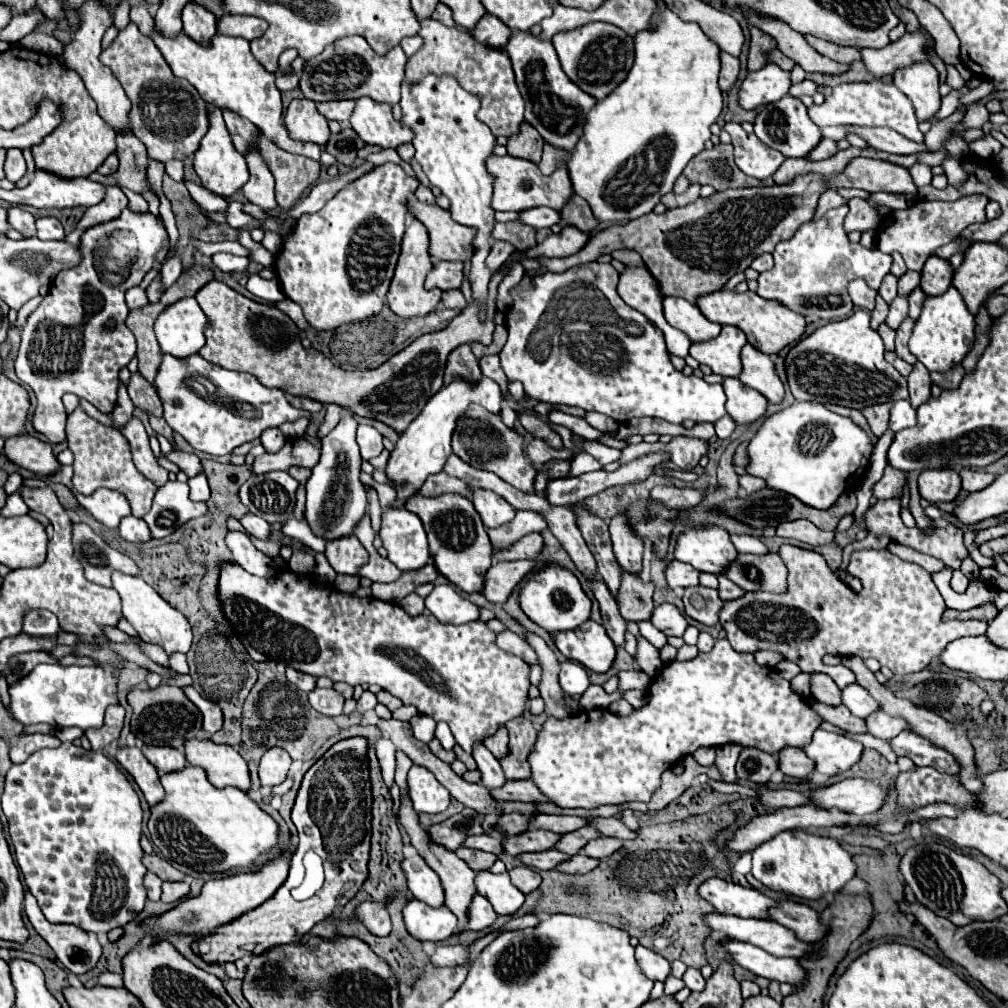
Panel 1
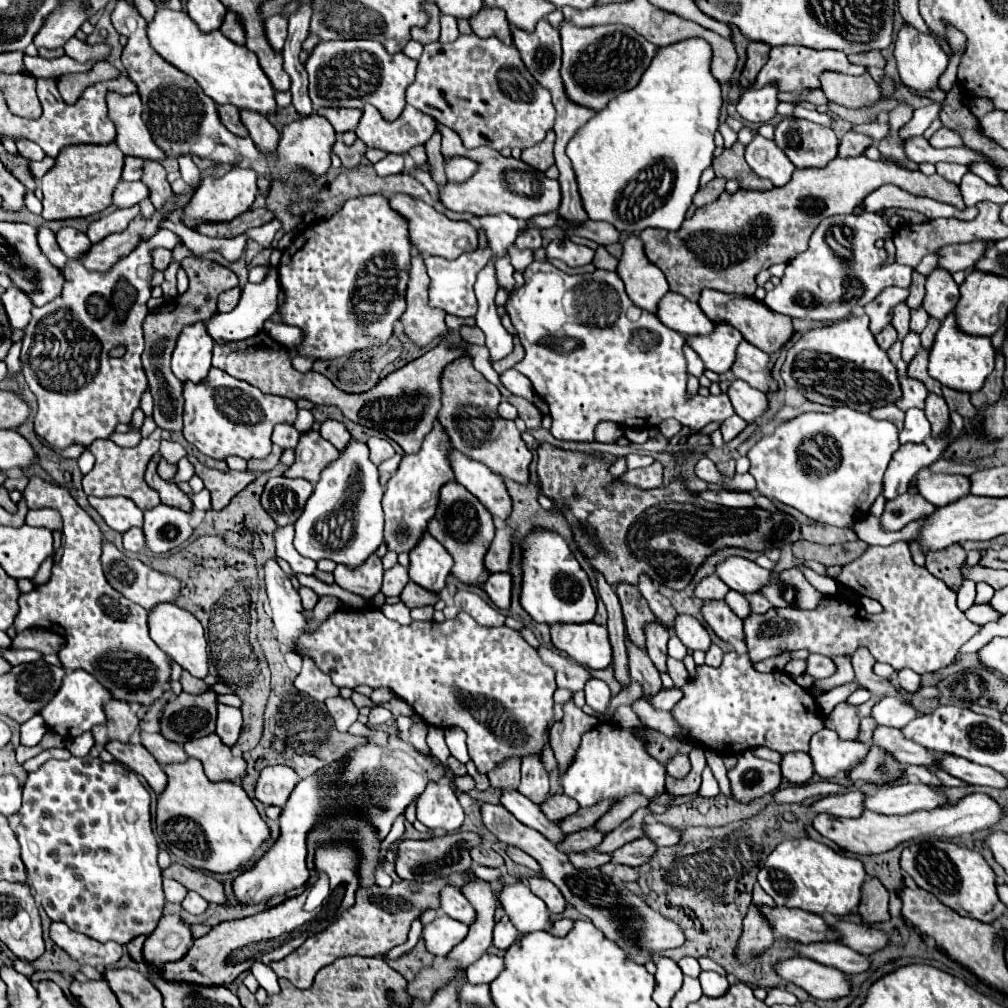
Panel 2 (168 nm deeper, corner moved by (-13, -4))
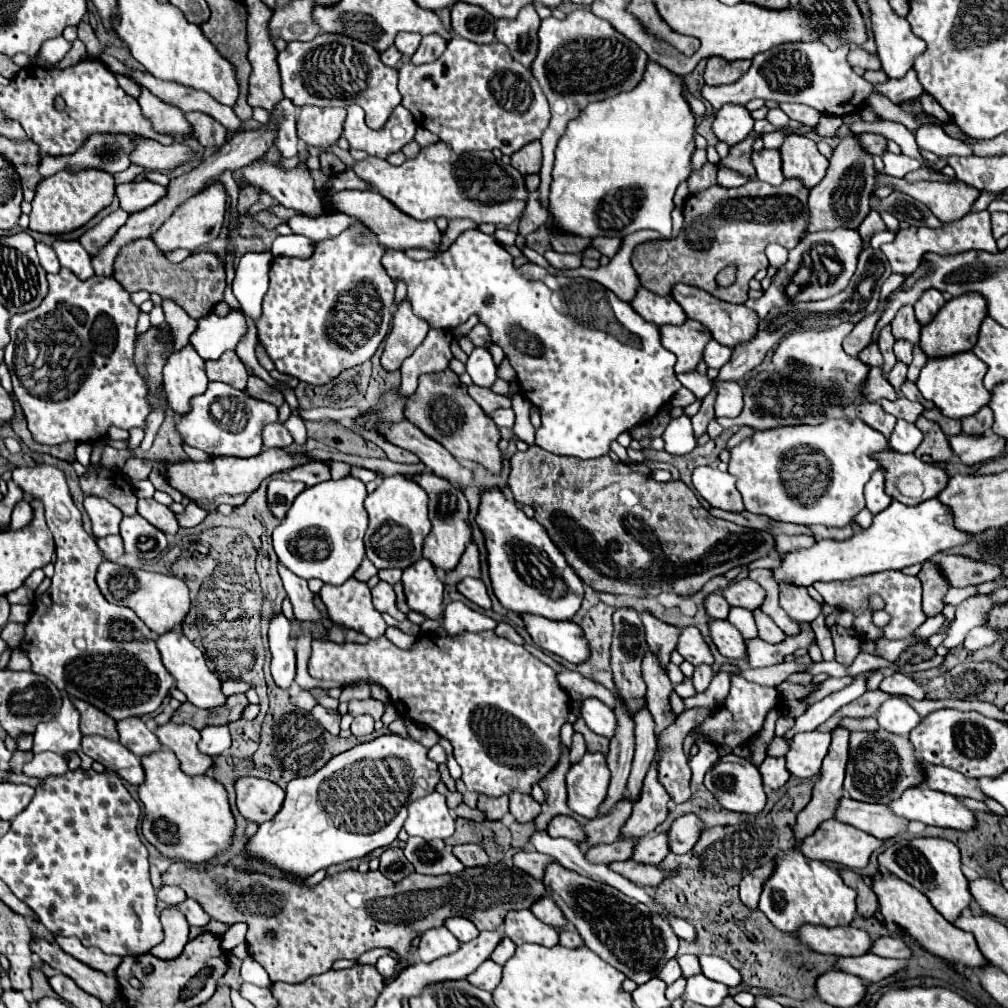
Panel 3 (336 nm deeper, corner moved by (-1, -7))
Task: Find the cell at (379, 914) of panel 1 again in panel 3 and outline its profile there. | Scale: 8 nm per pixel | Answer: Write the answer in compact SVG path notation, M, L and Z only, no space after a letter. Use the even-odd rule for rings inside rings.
M173 863L163 873L165 885L179 885L187 897L195 899L207 915L223 923L247 923L247 945L249 955L265 967L271 981L287 981L287 983L301 983L313 975L325 973L337 959L359 959L365 951L377 947L389 947L399 953L398 964L393 979L403 971L403 967L411 965L409 943L415 935L425 933L431 927L443 925L443 919L451 915L463 915L471 919L479 931L495 931L503 923L503 915L509 909L529 909L535 899L545 895L545 887L541 881L531 879L527 873L519 871L515 865L495 863L487 867L465 869L459 875L421 875L413 873L411 877L393 883L385 879L379 871L359 873L359 871L343 871L333 877L325 877L319 885L307 889L301 879L287 879L287 877L269 877L265 873L249 873L243 869L233 867L207 867L207 869L193 869L185 863Z

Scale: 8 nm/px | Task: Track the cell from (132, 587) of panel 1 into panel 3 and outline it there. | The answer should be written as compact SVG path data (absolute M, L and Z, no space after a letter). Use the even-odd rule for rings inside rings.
M175 627L163 635L157 635L155 645L161 653L165 669L175 677L177 687L187 695L187 701L191 701L195 707L201 707L201 709L217 707L217 703L225 703L225 695L221 693L219 677L213 671L209 671L205 655L183 635L181 627Z

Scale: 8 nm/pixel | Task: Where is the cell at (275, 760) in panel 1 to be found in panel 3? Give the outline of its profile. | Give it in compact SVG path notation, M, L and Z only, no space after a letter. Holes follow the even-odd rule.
M241 777L235 783L237 791L237 809L247 821L265 823L275 815L285 799L285 791L267 779Z

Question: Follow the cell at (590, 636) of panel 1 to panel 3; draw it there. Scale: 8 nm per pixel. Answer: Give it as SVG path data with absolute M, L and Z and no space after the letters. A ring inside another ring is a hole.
M523 615L523 621L537 647L555 653L569 663L583 663L591 657L583 629L577 623L549 621L537 615Z

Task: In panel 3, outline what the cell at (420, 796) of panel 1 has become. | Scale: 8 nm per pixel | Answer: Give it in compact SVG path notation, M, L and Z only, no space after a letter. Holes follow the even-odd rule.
M433 791L409 803L405 831L423 839L447 839L455 831L455 817L445 805L445 797Z

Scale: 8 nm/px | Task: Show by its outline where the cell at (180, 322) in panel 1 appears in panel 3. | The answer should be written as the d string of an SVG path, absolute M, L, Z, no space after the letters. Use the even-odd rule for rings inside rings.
M191 343L169 355L163 367L163 385L169 407L177 415L187 413L191 397L201 395L207 389L207 383L203 359Z

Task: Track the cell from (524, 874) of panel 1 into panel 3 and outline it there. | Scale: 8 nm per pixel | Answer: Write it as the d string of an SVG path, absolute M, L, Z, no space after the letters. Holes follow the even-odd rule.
M543 895L541 899L537 899L531 905L531 911L537 919L541 919L543 923L555 927L555 929L563 929L567 925L567 919L563 919L563 913L559 911L559 907L555 905L555 901L547 895Z

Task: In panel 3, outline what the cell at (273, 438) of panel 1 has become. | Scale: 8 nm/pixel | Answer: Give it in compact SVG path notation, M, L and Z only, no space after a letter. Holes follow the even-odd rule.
M279 421L277 423L271 423L263 429L263 445L267 449L285 449L293 443L289 431L285 429L285 425L281 425Z

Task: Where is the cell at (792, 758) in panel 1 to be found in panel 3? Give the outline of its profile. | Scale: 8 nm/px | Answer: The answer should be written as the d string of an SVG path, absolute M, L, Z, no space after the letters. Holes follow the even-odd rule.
M765 757L765 761L759 765L759 771L761 771L763 783L771 789L783 787L791 777L791 773L785 767L783 757Z

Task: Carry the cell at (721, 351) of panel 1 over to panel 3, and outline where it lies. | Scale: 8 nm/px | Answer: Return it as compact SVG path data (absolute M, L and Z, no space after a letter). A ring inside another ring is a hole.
M687 319L683 327L661 327L661 343L675 353L675 373L695 371L703 361L703 347L711 341L711 333L699 323Z

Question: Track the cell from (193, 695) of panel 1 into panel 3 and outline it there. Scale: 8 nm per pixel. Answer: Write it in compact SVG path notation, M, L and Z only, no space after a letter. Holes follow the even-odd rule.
M207 725L201 729L201 741L199 741L199 751L211 757L219 757L227 753L231 745L231 735L227 725Z

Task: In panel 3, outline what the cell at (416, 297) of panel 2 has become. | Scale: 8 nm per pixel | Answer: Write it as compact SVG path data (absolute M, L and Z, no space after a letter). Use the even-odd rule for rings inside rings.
M409 299L401 301L393 315L391 333L385 339L381 365L387 371L399 369L403 359L407 359L417 349L417 345L421 345L427 331L429 331L429 323L413 315Z

